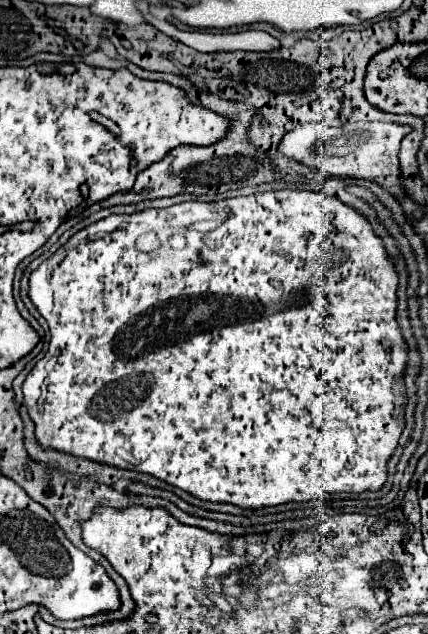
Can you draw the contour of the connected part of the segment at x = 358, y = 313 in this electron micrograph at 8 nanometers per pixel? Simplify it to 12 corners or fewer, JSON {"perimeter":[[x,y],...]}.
{"perimeter":[[308,190],[30,274],[36,442],[261,509],[372,492],[398,274]]}

